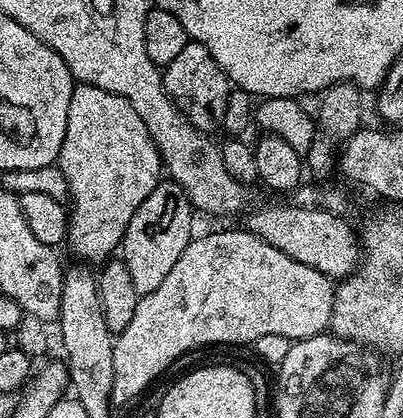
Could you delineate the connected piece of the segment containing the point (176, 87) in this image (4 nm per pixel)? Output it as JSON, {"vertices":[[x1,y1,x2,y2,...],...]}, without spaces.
{"vertices":[[189,41,185,45,185,49,181,49,181,53,177,53,177,57,173,57,173,61,169,61,169,65,162,68,162,72,163,88,167,90,167,95,175,102,179,112,198,131,204,133,214,132,214,127,218,128,225,117,225,101,229,101,233,84,228,79,227,74,221,69,221,65,217,65,217,61,213,61,213,53,209,53,209,49,205,49,205,45]]}

